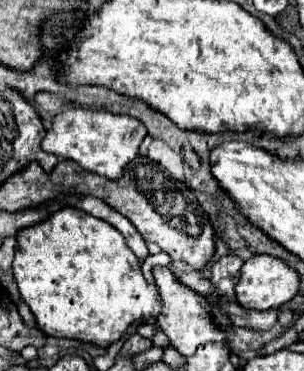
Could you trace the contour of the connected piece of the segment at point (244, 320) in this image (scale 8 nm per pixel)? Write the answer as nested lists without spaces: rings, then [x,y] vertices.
[[[228,304],[224,306],[224,312],[228,314],[228,318],[232,320],[234,326],[242,326],[254,332],[268,332],[280,314],[280,308],[272,308],[266,312],[242,312],[242,308],[238,308],[238,304]]]

